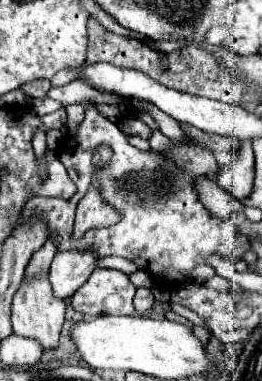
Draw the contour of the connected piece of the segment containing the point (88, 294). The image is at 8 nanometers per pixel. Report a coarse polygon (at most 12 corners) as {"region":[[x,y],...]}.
{"region":[[95,270],[73,294],[85,314],[135,314],[127,274]]}

